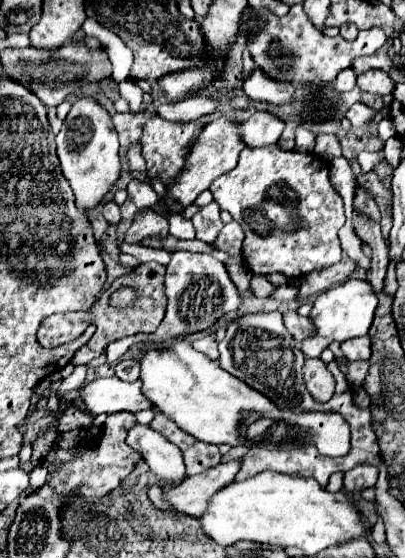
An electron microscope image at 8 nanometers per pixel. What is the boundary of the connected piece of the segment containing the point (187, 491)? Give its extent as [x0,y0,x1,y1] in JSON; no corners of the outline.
[163,459,241,517]

